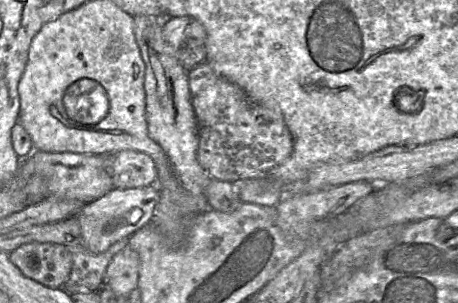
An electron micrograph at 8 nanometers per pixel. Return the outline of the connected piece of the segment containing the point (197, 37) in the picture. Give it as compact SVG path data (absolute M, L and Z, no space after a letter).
M189 16L165 18L163 38L187 71L206 61L207 32L197 19Z

